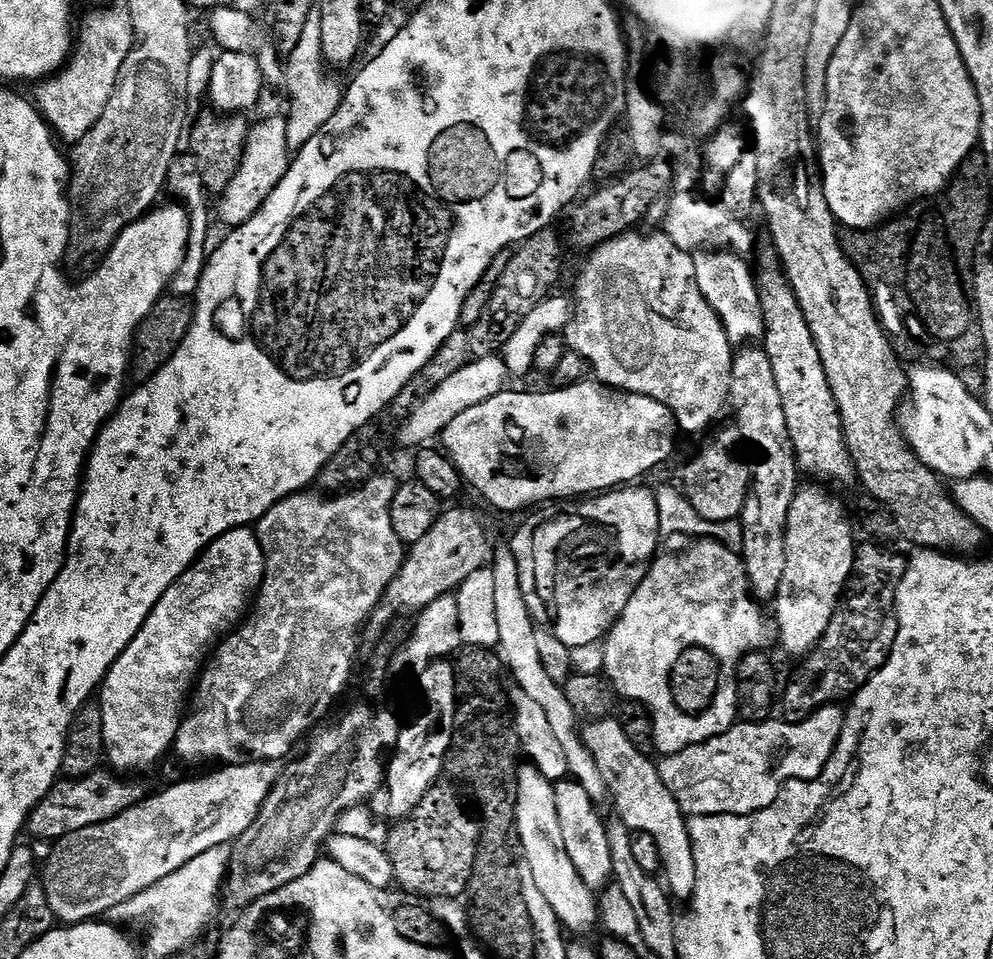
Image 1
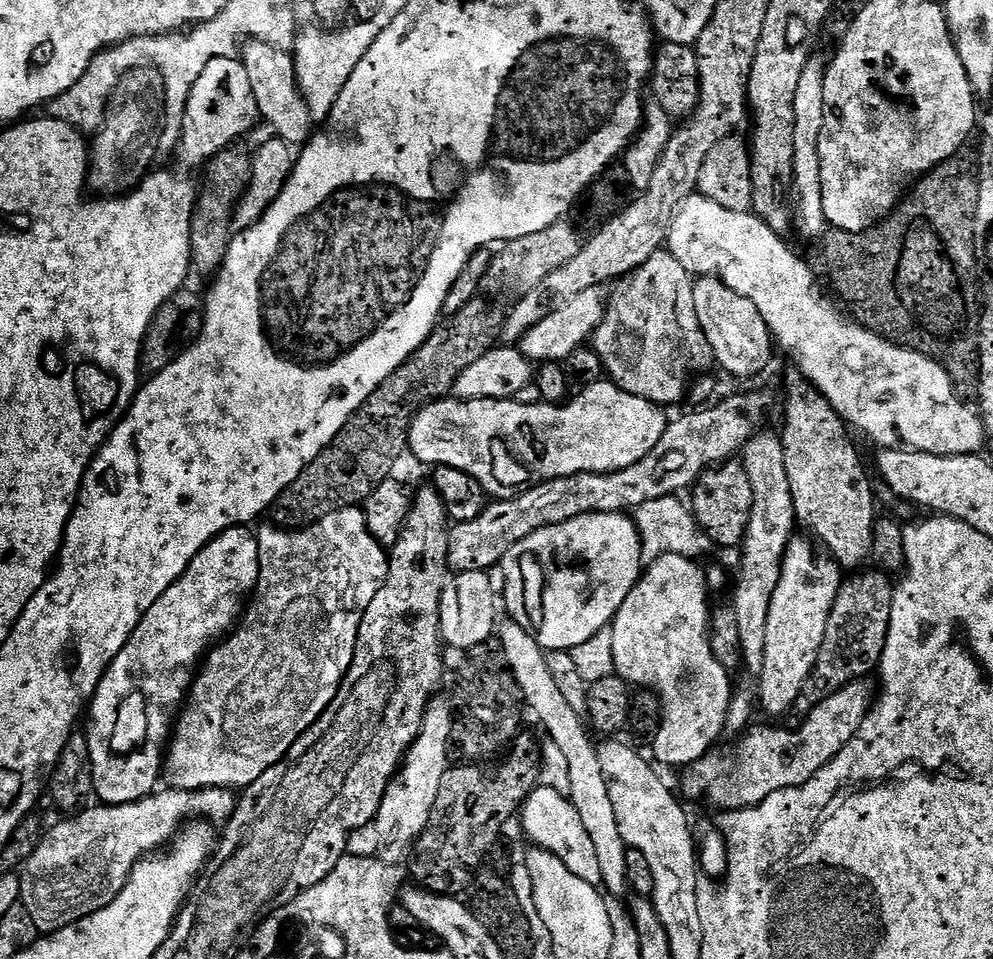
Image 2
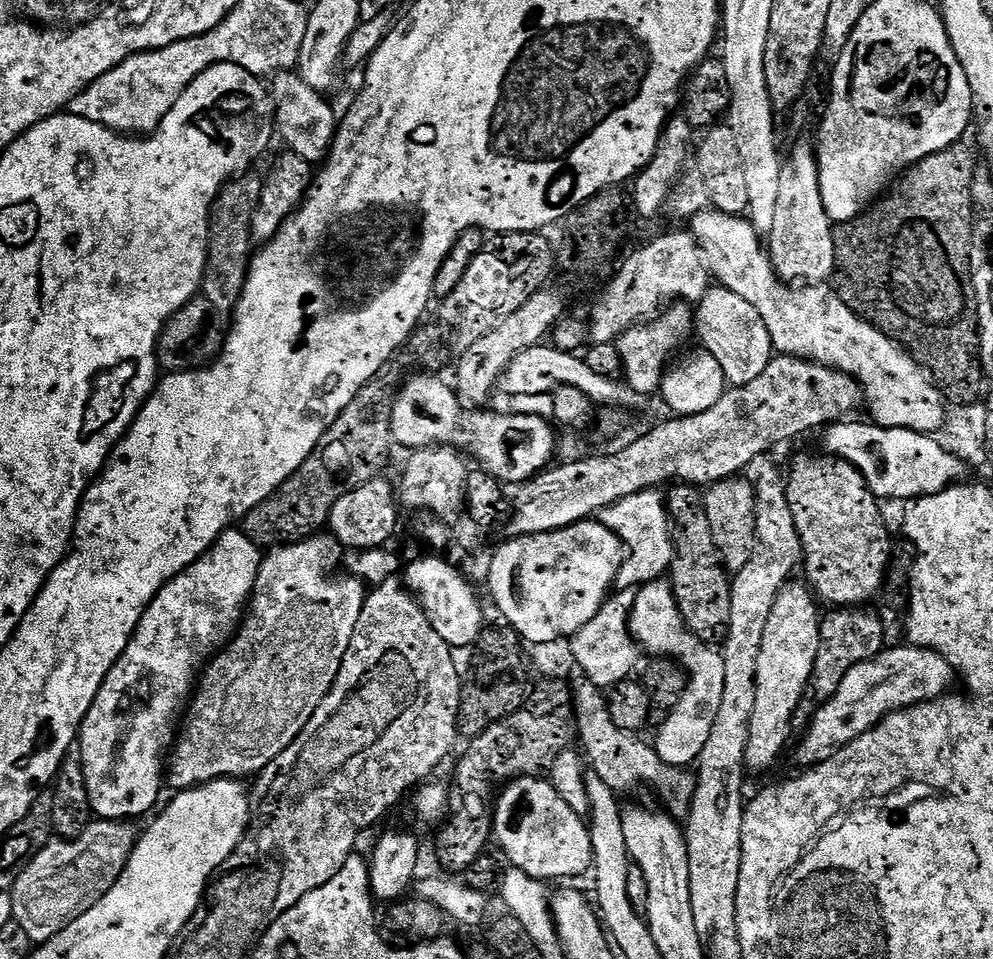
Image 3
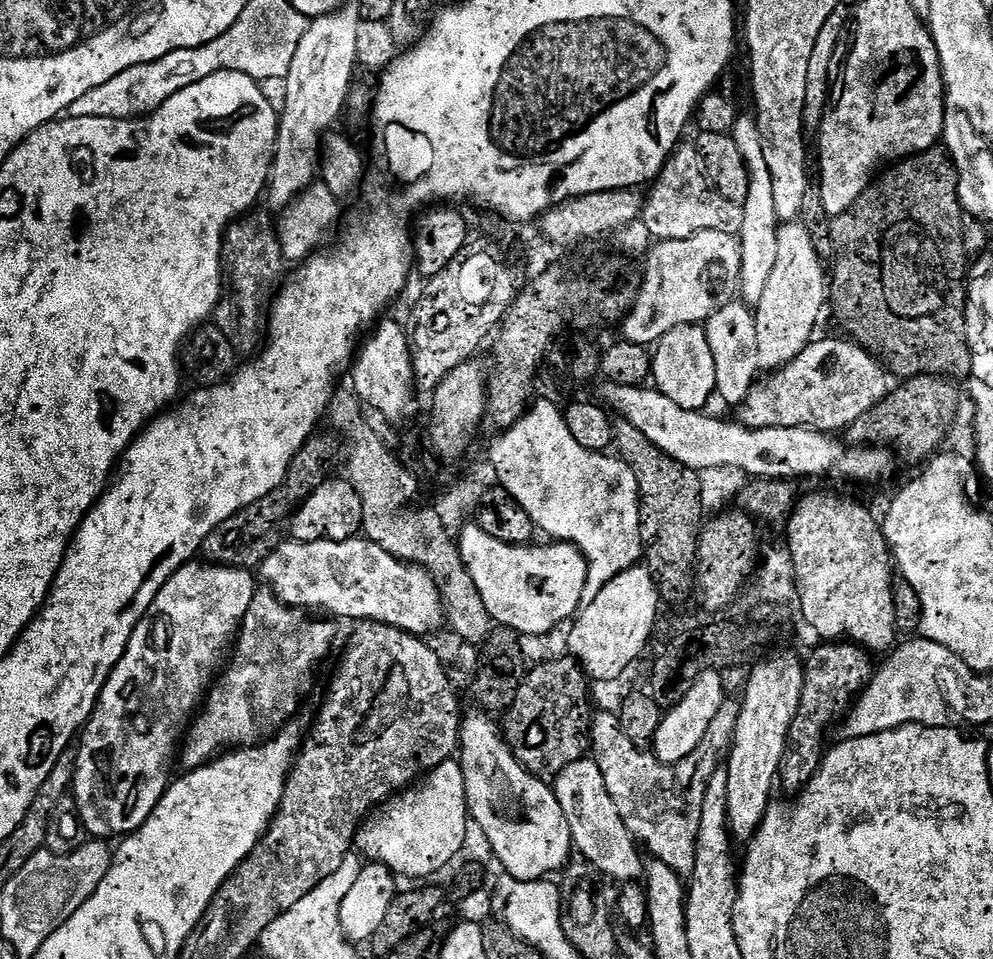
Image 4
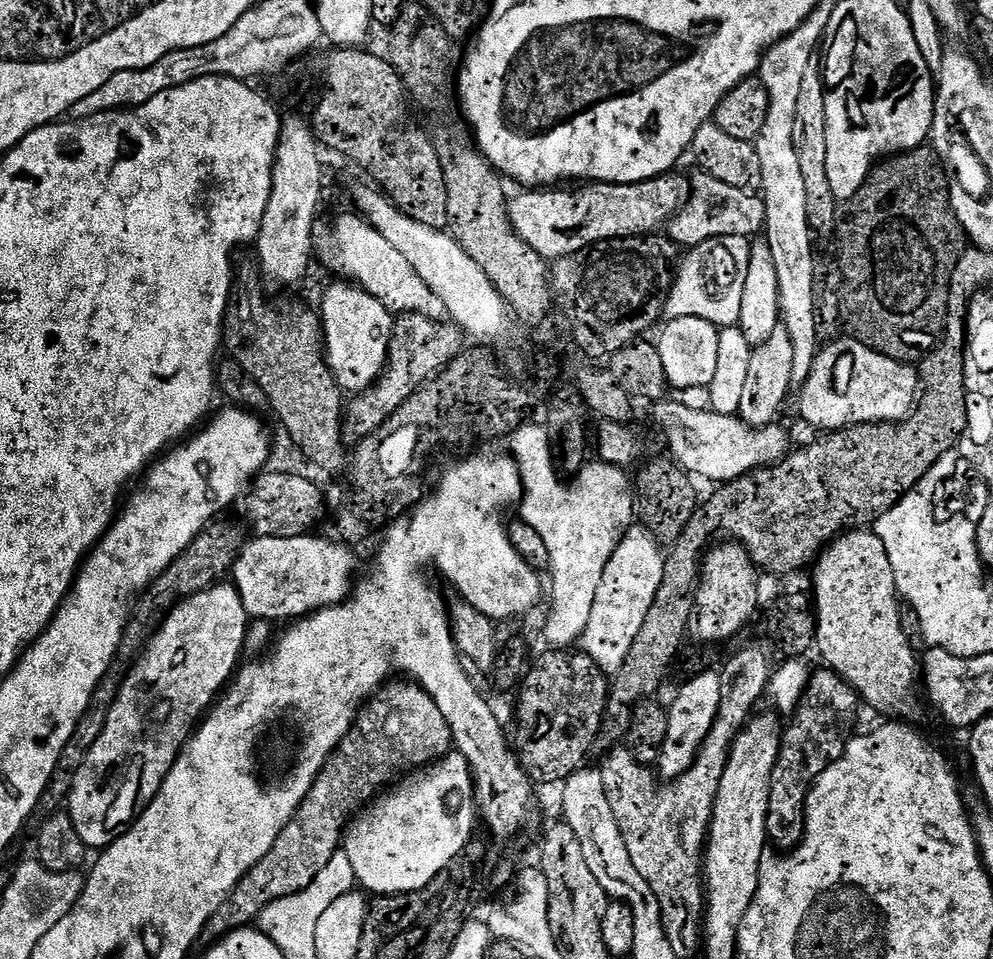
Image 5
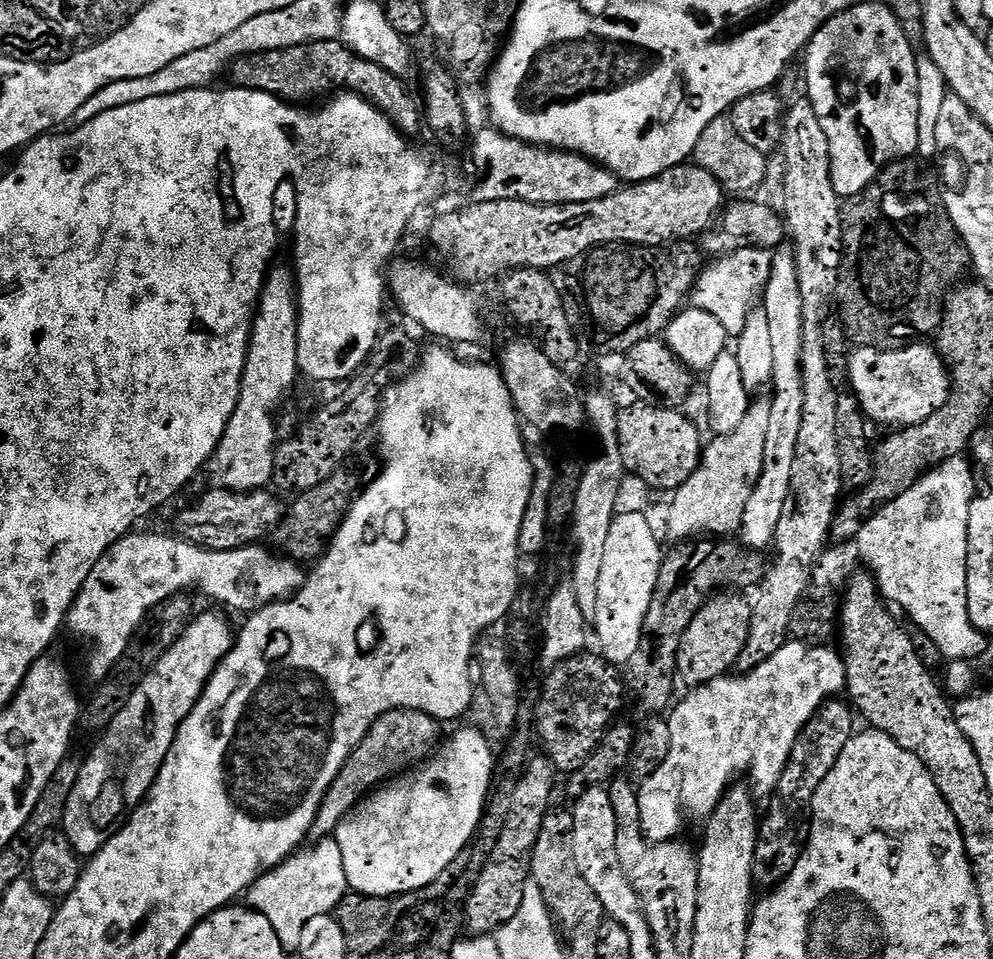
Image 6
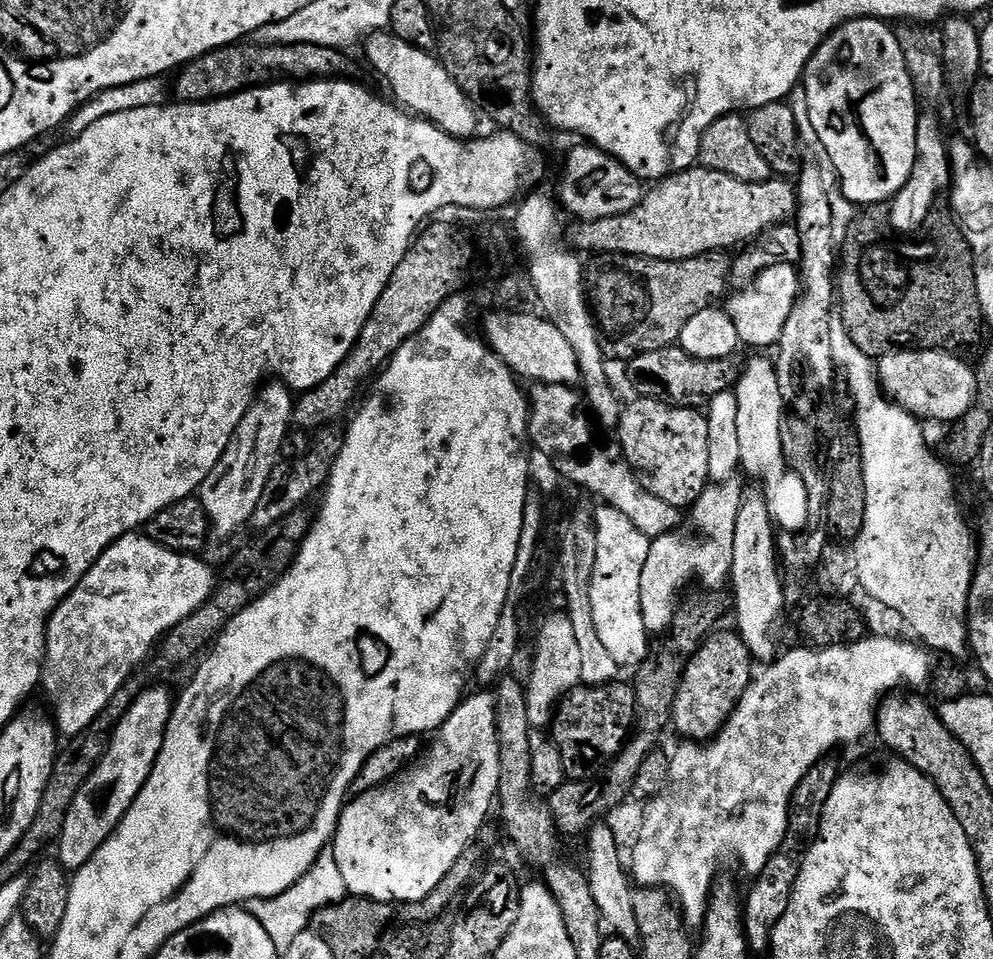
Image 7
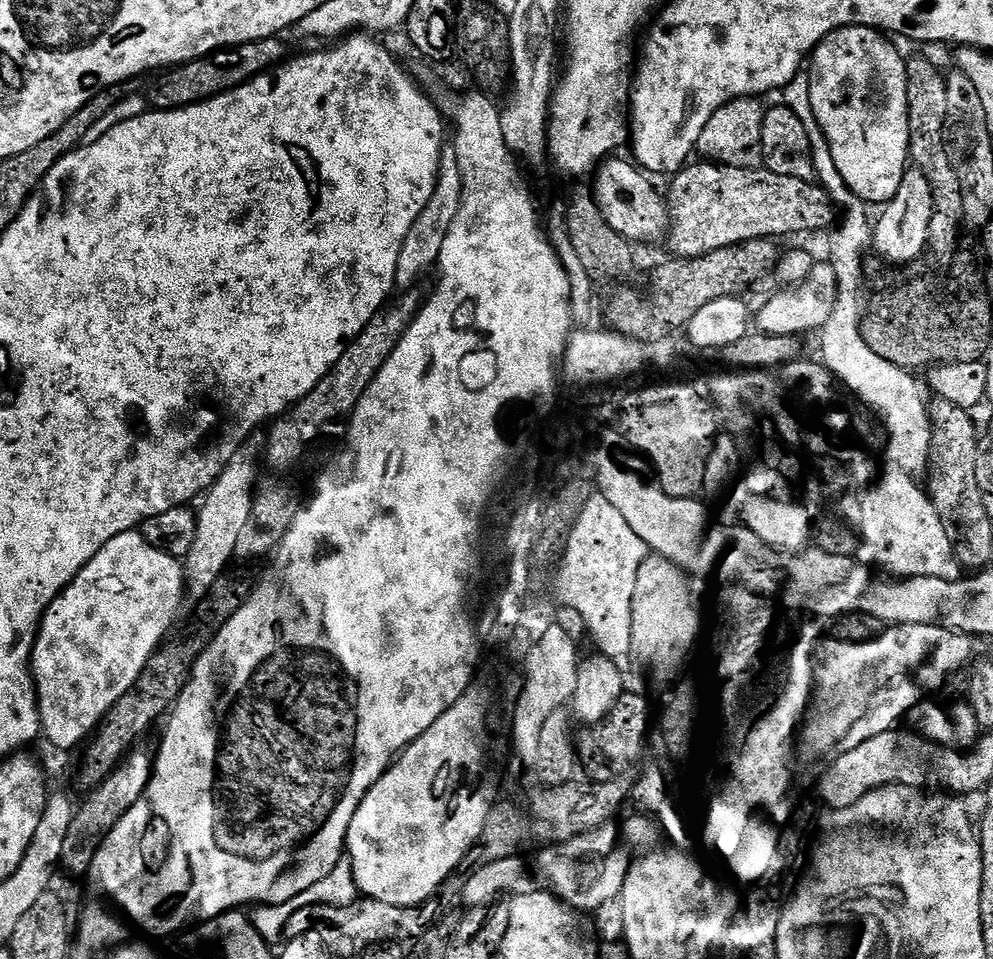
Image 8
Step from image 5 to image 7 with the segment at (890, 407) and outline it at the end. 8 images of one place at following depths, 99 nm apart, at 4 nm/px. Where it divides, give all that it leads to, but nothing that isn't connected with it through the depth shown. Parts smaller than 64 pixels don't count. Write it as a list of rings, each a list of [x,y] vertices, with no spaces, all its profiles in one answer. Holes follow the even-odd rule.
[[[938,348],[887,352],[878,360],[880,386],[891,399],[921,421],[958,421],[976,400],[976,369],[956,356],[959,355],[955,351]]]

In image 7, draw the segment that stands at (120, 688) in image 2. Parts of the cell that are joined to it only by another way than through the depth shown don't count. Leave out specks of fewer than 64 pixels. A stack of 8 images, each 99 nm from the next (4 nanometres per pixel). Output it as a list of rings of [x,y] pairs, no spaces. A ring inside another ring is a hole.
[[[160,686],[146,688],[120,719],[112,732],[112,741],[108,743],[102,762],[78,790],[78,798],[74,798],[66,814],[66,822],[58,837],[58,863],[69,873],[75,874],[82,866],[86,866],[90,858],[94,858],[100,847],[116,833],[116,827],[120,825],[154,770],[158,754],[164,748],[164,735],[174,709],[174,696],[166,689],[156,687]]]

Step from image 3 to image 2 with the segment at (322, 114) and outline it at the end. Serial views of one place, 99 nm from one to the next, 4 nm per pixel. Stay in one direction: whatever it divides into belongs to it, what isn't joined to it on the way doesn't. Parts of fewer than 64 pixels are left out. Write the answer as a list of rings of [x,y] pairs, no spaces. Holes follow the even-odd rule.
[[[255,38],[249,39],[244,46],[242,63],[250,74],[250,82],[254,86],[254,96],[263,123],[268,123],[276,131],[273,133],[288,144],[293,146],[307,144],[314,135],[314,127],[312,128],[314,117],[308,108],[300,79],[296,76],[293,53]]]

